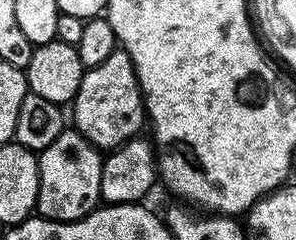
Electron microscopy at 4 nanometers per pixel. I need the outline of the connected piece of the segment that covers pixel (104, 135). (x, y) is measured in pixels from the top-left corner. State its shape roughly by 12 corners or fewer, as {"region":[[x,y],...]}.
{"region":[[129,54],[88,68],[72,126],[102,153],[146,126]]}

